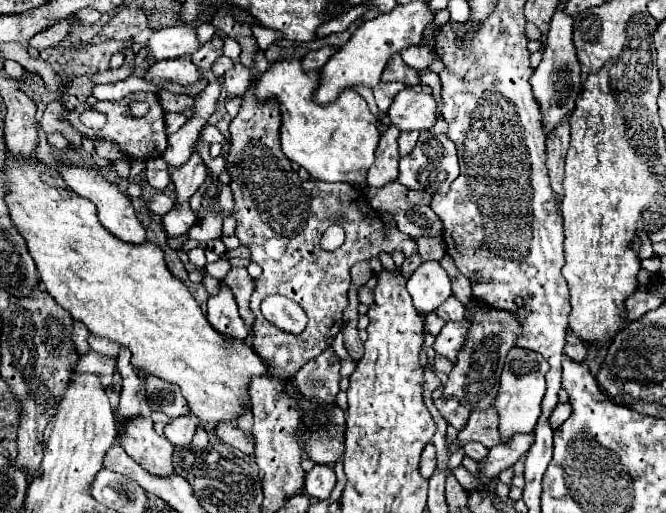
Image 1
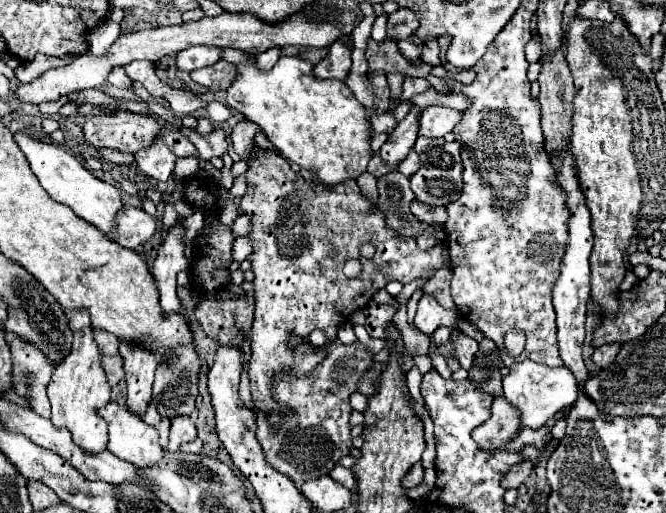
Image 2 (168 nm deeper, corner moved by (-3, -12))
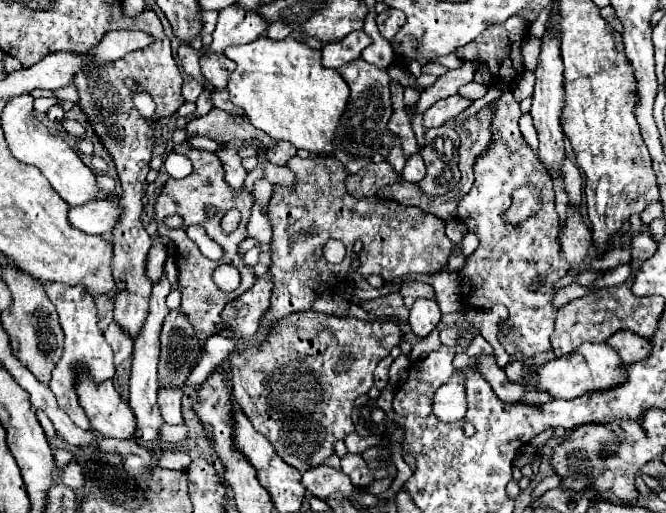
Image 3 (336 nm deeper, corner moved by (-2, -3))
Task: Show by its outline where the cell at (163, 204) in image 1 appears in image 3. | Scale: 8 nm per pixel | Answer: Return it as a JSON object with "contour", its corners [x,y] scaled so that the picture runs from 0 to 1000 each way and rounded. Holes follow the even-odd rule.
{"contour":[[[180,384],[174,388],[156,388],[156,392],[138,392],[129,396],[126,404],[111,404],[102,415],[105,439],[135,454],[135,458],[153,458],[162,462],[171,442],[177,439],[183,419],[183,404],[180,404]]]}

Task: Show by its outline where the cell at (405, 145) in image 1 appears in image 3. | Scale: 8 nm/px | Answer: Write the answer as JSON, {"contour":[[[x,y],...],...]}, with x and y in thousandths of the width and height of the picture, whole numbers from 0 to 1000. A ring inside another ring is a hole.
{"contour":[[[628,298],[610,306],[610,322],[607,322],[607,333],[604,333],[604,345],[616,357],[628,357],[634,345],[637,345],[637,314]]]}

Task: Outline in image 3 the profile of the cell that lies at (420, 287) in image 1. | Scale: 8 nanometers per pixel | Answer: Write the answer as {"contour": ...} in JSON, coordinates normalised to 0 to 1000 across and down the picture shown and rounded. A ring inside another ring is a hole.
{"contour":[[[625,583],[625,591],[616,602],[616,637],[622,653],[640,657],[658,630],[661,630],[661,598],[652,583]]]}

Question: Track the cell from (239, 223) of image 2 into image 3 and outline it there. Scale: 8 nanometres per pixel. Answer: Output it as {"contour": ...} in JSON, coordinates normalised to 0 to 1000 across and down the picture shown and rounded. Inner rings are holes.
{"contour":[[[387,349],[387,353],[381,357],[378,380],[381,380],[381,388],[384,388],[390,400],[405,384],[405,376],[408,376],[408,361],[402,357],[402,349]]]}

